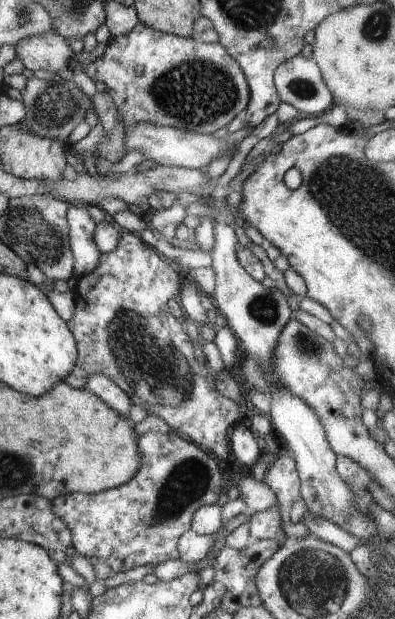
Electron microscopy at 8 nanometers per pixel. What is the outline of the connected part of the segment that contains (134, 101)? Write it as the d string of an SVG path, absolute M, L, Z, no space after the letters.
M139 22L128 35L110 38L102 58L83 65L83 72L88 75L94 83L101 81L106 85L106 91L111 95L116 104L116 109L118 109L118 116L120 115L120 119L122 119L121 122L125 125L132 125L132 123L152 123L152 125L168 126L199 133L200 135L208 135L218 131L218 129L224 127L226 124L229 124L234 117L241 115L250 101L248 80L246 79L244 72L240 69L238 63L230 57L226 48L220 42L204 43L197 36L182 37L182 35L164 33L155 30L154 28L150 28L142 22Z

